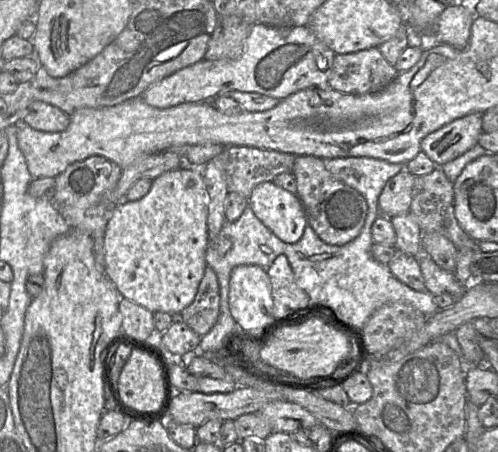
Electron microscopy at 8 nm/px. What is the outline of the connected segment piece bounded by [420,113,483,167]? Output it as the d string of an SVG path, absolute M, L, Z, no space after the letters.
M472 113L427 135L420 148L440 167L477 145L482 132L482 114Z

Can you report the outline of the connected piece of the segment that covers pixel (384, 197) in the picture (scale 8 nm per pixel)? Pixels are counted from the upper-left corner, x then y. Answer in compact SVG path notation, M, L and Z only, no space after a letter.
M407 168L390 178L378 200L381 216L392 218L410 211L416 176Z

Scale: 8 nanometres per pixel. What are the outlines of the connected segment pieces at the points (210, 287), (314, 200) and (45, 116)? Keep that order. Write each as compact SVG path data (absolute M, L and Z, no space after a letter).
M207 265L193 302L177 316L199 336L206 335L216 324L220 312L219 283Z
M308 155L295 156L292 174L308 223L322 241L330 245L344 245L359 235L367 216L366 200L357 190L336 179L326 169L323 159Z
M35 101L28 107L23 121L35 130L56 133L68 128L70 116L53 105Z

